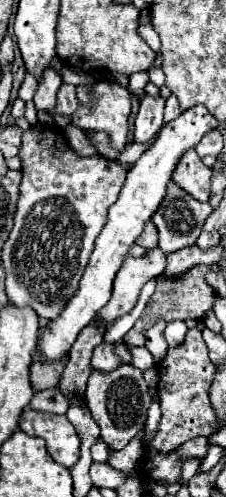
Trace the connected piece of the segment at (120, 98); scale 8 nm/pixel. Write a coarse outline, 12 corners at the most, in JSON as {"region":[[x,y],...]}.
{"region":[[113,81],[79,85],[73,123],[107,131],[123,151],[129,91]]}

